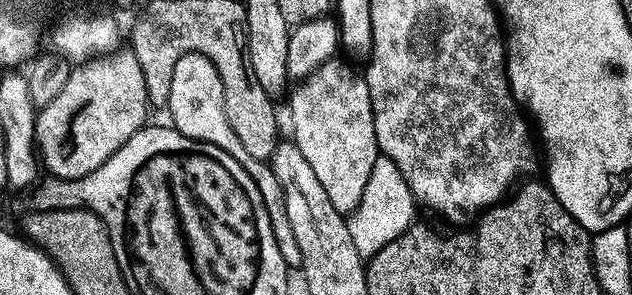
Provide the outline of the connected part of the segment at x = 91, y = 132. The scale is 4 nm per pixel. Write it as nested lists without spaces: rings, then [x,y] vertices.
[[[132,49],[78,65],[70,71],[67,86],[55,101],[40,109],[37,118],[37,146],[44,171],[59,180],[95,174],[150,123],[149,112],[146,78]]]

